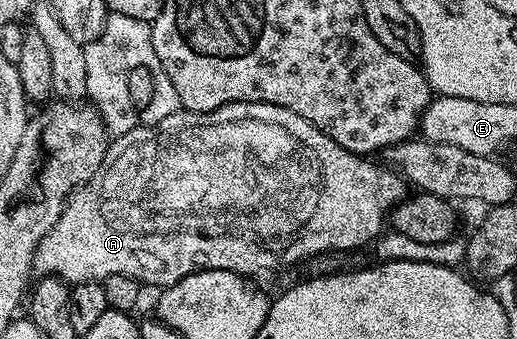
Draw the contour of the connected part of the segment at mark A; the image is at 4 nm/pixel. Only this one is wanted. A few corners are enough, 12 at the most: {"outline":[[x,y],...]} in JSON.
{"outline":[[267,102],[113,139],[67,284],[369,247],[397,170]]}

